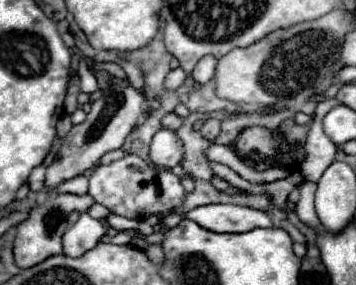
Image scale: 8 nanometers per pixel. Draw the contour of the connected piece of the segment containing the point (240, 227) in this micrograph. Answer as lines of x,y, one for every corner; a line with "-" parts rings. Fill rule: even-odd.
202,205
186,213
188,219
214,233
246,233
256,227
272,227
266,213
240,205

